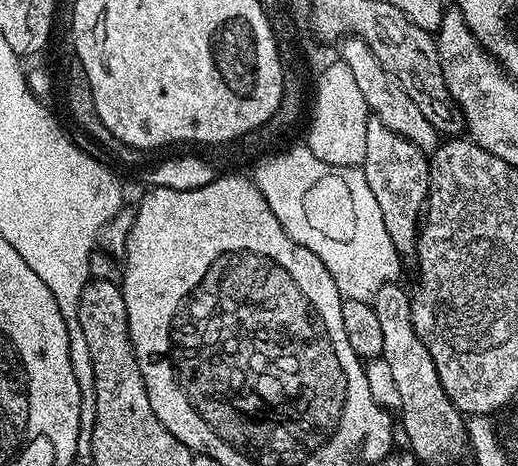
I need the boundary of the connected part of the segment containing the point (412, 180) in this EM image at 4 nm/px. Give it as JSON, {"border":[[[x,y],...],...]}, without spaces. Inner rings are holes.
{"border":[[[371,118],[367,122],[367,154],[363,171],[375,203],[383,214],[383,226],[395,242],[395,250],[409,258],[417,251],[417,233],[423,219],[425,199],[429,193],[429,156],[407,138],[387,130],[383,122]]]}

